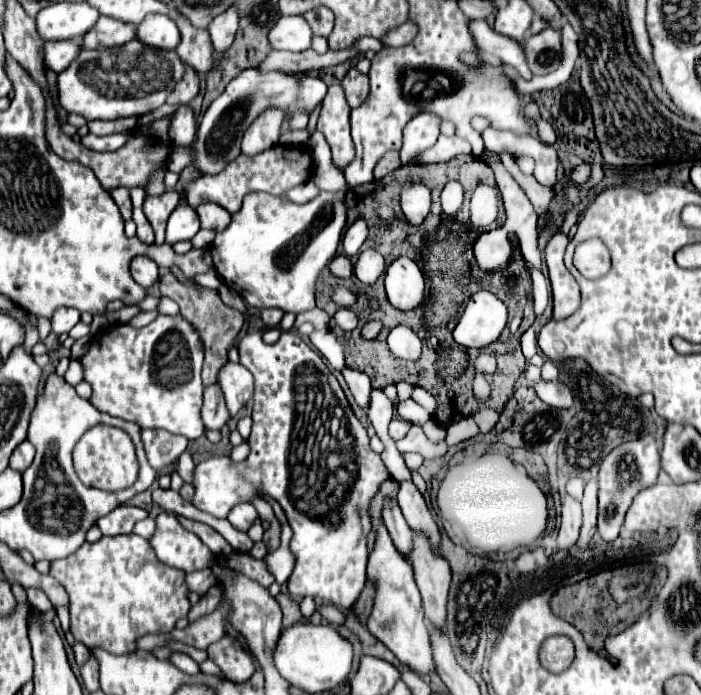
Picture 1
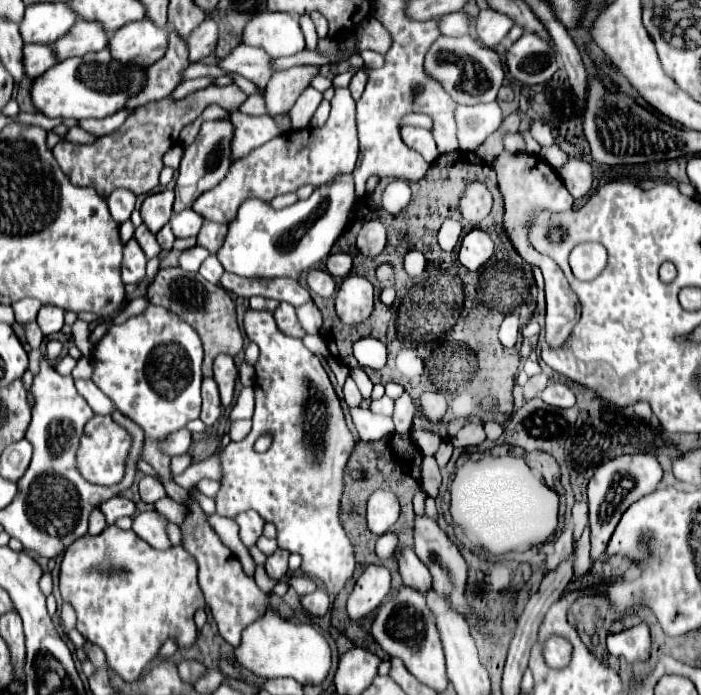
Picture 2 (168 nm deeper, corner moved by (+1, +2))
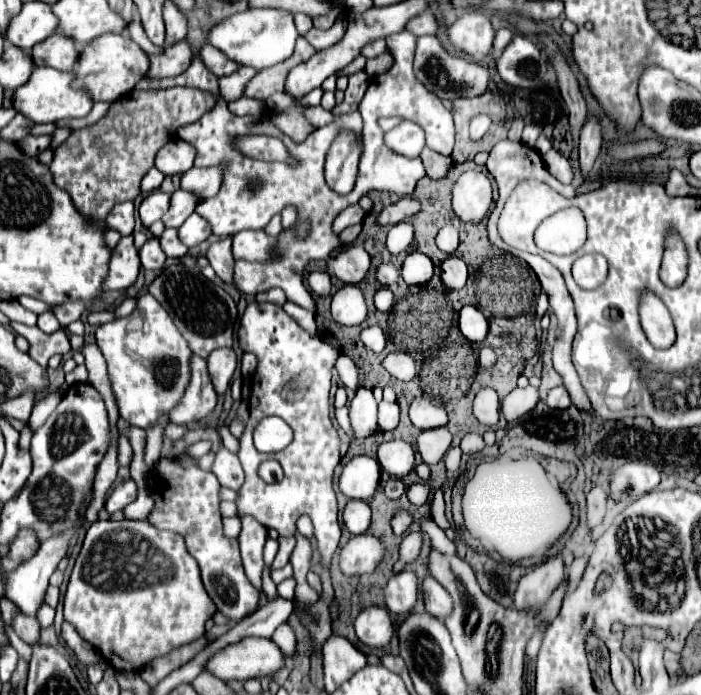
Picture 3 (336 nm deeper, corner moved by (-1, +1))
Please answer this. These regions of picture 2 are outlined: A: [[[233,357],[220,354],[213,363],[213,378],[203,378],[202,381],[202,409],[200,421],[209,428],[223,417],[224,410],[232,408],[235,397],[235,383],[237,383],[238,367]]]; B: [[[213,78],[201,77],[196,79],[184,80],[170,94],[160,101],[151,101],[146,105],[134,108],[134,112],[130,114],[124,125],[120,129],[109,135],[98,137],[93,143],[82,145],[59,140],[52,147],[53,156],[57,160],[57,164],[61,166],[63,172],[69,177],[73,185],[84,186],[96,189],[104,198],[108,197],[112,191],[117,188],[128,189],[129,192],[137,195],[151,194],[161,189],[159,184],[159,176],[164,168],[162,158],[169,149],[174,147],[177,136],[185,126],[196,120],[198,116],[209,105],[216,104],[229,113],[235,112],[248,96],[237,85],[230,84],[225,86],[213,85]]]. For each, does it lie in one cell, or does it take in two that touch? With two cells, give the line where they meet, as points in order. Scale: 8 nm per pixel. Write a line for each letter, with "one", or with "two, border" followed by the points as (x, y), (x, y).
A: two, border (211, 378), (216, 382), (223, 410)
B: two, border (212, 84), (191, 92), (179, 100), (169, 98)

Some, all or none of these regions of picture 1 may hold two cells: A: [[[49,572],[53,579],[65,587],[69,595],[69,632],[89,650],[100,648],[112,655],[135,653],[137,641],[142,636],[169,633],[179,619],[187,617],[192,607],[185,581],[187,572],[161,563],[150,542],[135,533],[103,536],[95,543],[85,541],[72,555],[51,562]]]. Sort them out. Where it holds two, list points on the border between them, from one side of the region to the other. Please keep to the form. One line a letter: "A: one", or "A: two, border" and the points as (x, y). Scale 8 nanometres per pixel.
A: one

